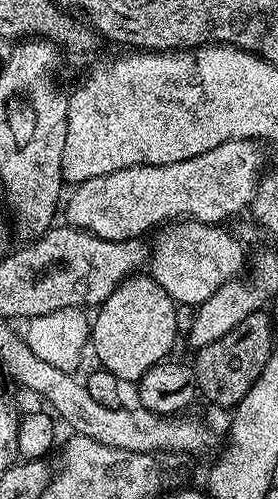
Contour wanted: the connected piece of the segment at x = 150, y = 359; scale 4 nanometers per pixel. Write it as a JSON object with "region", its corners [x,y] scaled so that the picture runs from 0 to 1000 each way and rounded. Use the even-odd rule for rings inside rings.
{"region":[[[471,549],[453,557],[432,561],[424,573],[406,581],[406,589],[392,589],[392,597],[374,609],[353,611],[349,623],[356,625],[345,633],[335,633],[335,647],[320,657],[320,689],[335,699],[342,695],[342,713],[356,719],[353,727],[378,741],[392,741],[417,754],[417,758],[432,766],[457,766],[457,762],[471,762],[471,766],[496,766],[507,756],[525,749],[525,745],[554,733],[554,729],[579,729],[590,721],[604,719],[619,711],[615,705],[629,697],[629,663],[644,657],[644,641],[629,635],[629,623],[637,623],[637,611],[626,601],[615,599],[615,591],[608,591],[579,571],[558,561],[558,555],[540,549],[518,549],[518,553],[500,553],[514,549]]]}

